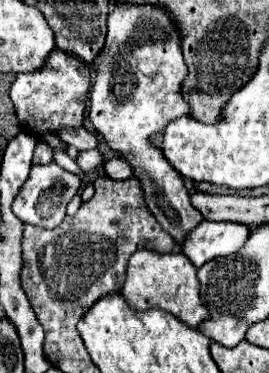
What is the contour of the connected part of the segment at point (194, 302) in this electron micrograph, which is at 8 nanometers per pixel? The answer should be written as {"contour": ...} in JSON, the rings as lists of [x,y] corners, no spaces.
{"contour":[[[140,249],[132,255],[128,269],[126,269],[126,283],[122,287],[122,295],[128,301],[130,307],[136,307],[136,311],[146,311],[152,307],[160,307],[180,321],[184,321],[188,327],[196,327],[200,321],[208,319],[208,311],[204,309],[200,301],[200,283],[196,277],[196,267],[192,261],[178,253],[156,253],[148,249]]]}

